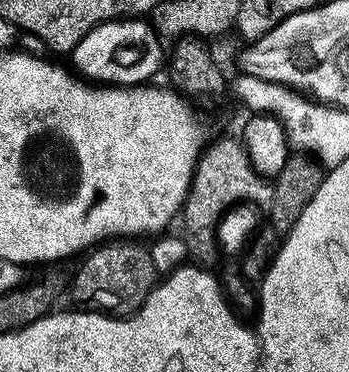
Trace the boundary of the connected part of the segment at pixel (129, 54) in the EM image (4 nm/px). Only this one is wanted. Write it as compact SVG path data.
M129 17L119 21L103 23L94 29L71 52L70 59L76 62L75 70L85 80L109 87L140 87L153 82L152 79L166 67L166 47L160 32L151 22L140 17Z

